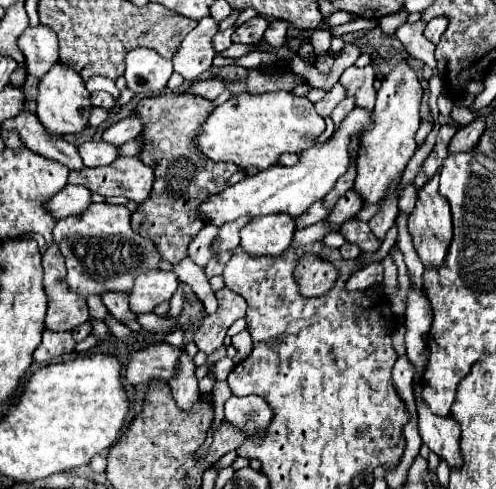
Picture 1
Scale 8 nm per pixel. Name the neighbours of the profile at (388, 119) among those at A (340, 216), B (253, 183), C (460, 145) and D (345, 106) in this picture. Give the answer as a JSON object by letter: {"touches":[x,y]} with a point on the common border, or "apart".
{"A":{"touches":[357,195]},"B":{"touches":[371,126]},"C":"apart","D":"apart"}

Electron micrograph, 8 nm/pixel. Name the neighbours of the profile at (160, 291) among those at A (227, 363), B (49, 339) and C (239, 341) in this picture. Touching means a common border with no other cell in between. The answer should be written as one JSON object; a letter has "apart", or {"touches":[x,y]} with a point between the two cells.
{"A":"apart","B":"apart","C":"apart"}

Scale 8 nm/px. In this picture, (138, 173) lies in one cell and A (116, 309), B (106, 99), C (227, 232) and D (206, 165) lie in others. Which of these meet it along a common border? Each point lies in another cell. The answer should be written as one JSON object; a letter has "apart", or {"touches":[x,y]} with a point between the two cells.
{"A":"apart","B":"apart","C":"apart","D":{"touches":[153,175]}}

